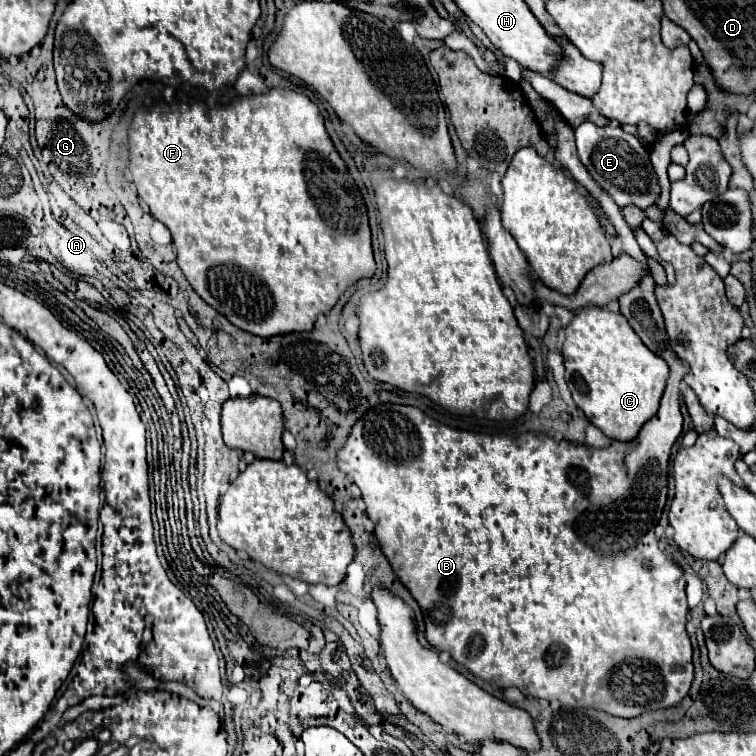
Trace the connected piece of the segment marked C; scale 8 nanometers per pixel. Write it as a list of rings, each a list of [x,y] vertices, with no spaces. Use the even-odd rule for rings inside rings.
[[[584,307],[576,311],[564,333],[562,357],[574,403],[606,437],[618,441],[634,439],[640,427],[658,411],[668,365],[636,337],[622,313]]]

